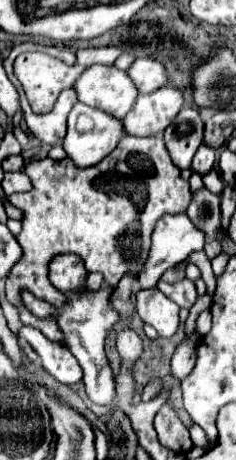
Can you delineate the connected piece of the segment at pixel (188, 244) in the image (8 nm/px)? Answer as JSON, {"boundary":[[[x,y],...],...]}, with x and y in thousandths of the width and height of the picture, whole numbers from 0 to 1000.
{"boundary":[[[784,461],[767,465],[691,465],[648,500],[648,530],[640,530],[640,548],[631,548],[631,561],[623,561],[623,583],[606,587],[606,600],[589,600],[589,622],[597,626],[648,626],[665,622],[682,596],[725,583],[725,578],[750,578],[767,570],[784,570],[818,548],[843,548],[860,543],[860,530],[869,530],[869,509],[860,500],[843,500]]]}

